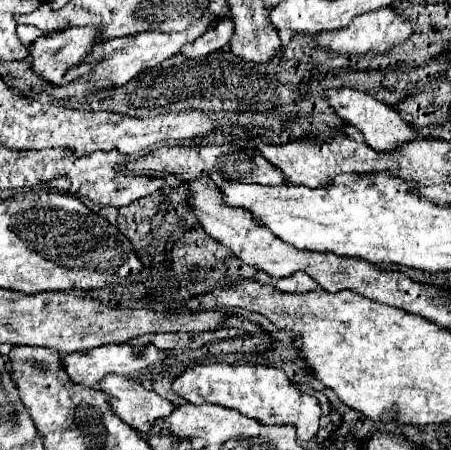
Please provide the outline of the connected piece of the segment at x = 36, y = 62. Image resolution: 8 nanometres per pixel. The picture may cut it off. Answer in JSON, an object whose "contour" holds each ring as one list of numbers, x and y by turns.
{"contour":[[72,27,60,35,38,37,30,43,26,61,38,77,52,85,62,85,64,71,82,63,84,55,92,51,94,35,96,31,90,27]]}

